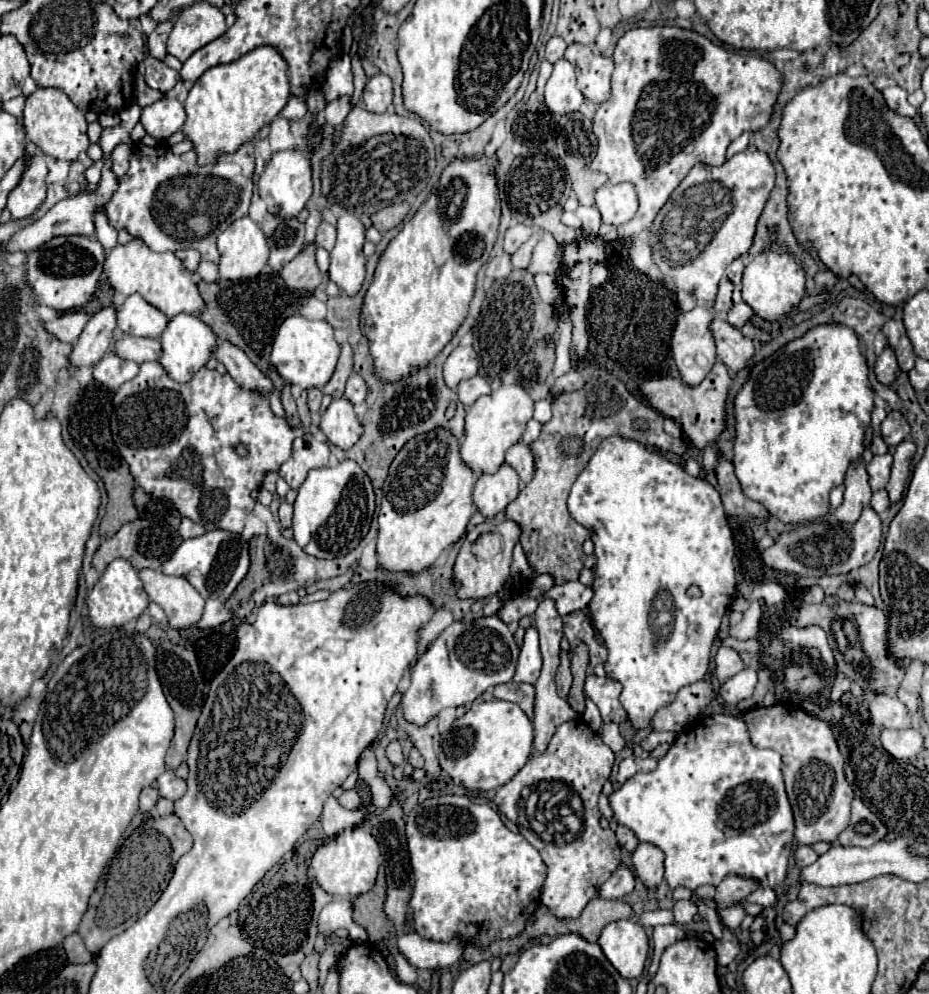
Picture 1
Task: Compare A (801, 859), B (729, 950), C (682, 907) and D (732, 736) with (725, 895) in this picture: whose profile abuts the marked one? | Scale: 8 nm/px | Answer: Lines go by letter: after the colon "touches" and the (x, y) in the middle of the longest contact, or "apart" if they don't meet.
A: apart
B: apart
C: apart
D: touches (739, 875)

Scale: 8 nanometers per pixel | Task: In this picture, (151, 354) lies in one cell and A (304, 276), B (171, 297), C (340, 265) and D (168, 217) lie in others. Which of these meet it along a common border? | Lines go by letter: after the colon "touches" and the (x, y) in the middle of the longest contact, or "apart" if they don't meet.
A: apart
B: apart
C: apart
D: apart

